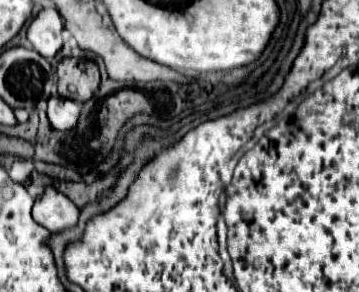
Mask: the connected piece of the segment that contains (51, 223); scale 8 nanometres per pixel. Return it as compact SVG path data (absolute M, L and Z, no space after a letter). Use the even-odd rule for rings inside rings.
M46 186L34 202L32 216L40 226L48 228L50 232L58 232L76 224L78 208L66 194L62 194L54 186Z

